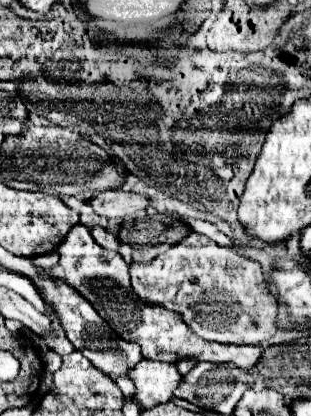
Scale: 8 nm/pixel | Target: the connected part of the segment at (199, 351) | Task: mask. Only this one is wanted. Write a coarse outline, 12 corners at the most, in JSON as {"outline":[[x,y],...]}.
{"outline":[[75,225],[53,277],[69,281],[117,337],[153,361],[233,361],[261,345],[197,337],[179,313],[135,301],[115,251]]}

